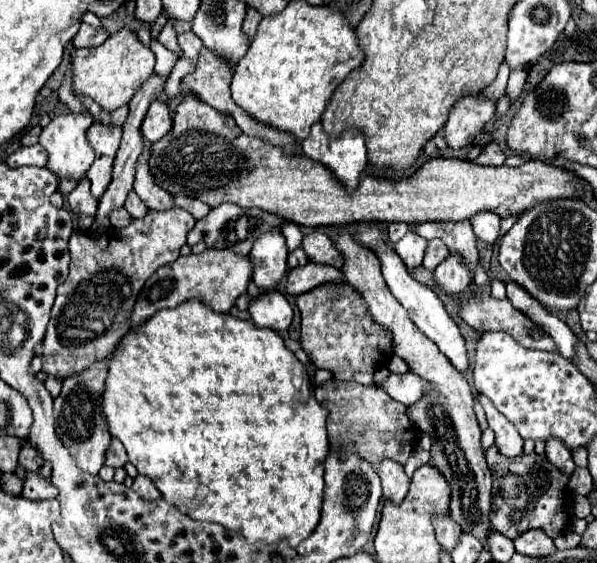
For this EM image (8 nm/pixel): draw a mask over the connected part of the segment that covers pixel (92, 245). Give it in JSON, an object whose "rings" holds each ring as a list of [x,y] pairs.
{"rings":[[[173,208],[167,212],[151,210],[145,218],[131,220],[127,228],[107,230],[99,238],[93,238],[81,230],[73,232],[69,240],[69,254],[71,254],[69,276],[57,288],[57,300],[51,310],[51,322],[43,338],[43,356],[47,358],[43,362],[43,372],[59,376],[59,378],[67,378],[69,374],[83,370],[91,362],[99,362],[101,358],[105,358],[105,354],[109,354],[109,350],[115,348],[121,336],[127,334],[129,322],[131,322],[129,318],[131,318],[137,294],[143,288],[145,280],[157,268],[179,258],[179,250],[187,242],[187,234],[193,226],[195,226],[195,218],[189,212],[185,212],[183,208]]]}

